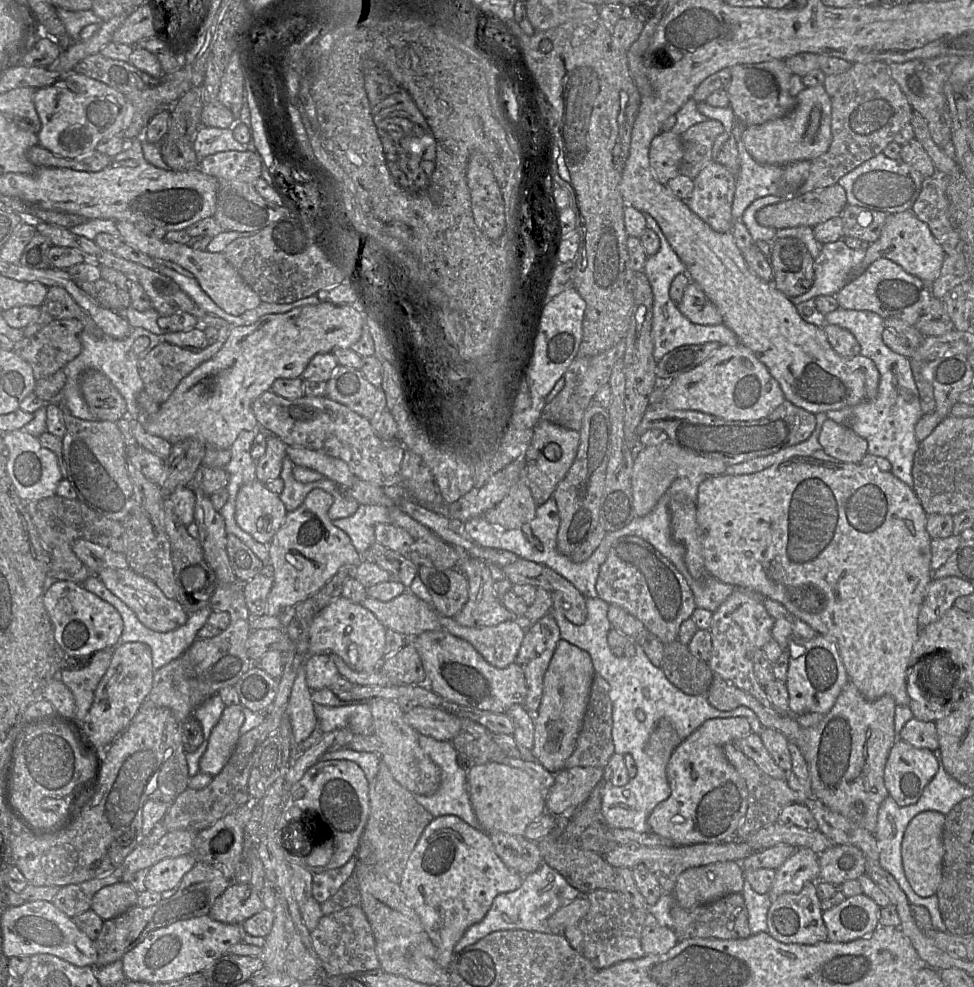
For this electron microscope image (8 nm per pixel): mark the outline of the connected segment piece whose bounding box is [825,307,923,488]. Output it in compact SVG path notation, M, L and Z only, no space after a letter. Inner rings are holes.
M838 307L825 315L825 321L827 324L837 325L850 331L861 347L860 354L871 359L880 374L878 393L873 400L841 410L827 411L826 416L837 424L851 428L864 438L868 442L867 453L887 459L892 466L892 474L913 488L913 460L920 444L915 437L915 426L923 414L910 359L893 352L884 343L882 339L883 330L886 328L884 319L874 312ZM901 389L910 390L913 399L906 401L900 393Z

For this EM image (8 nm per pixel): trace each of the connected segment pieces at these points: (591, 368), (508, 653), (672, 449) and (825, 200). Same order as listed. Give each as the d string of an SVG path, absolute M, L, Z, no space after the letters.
M625 338L607 351L590 357L576 357L567 368L562 390L542 410L542 419L574 431L580 431L586 409L597 391L609 383L613 368L625 353Z
M439 615L439 622L450 634L471 643L489 664L497 668L505 668L516 661L526 631L522 621L516 618L485 627L461 626L454 618L444 615Z
M666 440L657 445L639 447L634 456L631 488L634 511L637 516L645 516L655 507L672 482L680 477L699 475L717 476L725 473L728 466L719 459L705 458L686 452Z
M839 184L816 189L801 195L790 196L783 201L761 208L757 222L777 230L816 225L840 216L848 205L846 191Z

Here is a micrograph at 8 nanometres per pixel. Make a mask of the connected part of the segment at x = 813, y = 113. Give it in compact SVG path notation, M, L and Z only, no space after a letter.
M823 85L805 87L796 96L794 110L781 118L760 125L745 126L741 140L750 155L763 165L787 165L824 154L832 141L831 101Z

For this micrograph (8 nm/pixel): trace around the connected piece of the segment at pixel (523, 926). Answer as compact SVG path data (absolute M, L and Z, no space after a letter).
M543 863L535 872L523 877L519 889L498 895L486 916L465 931L455 944L453 951L454 953L459 952L496 931L526 930L550 933L547 925L548 918L581 895L562 875L548 864Z

